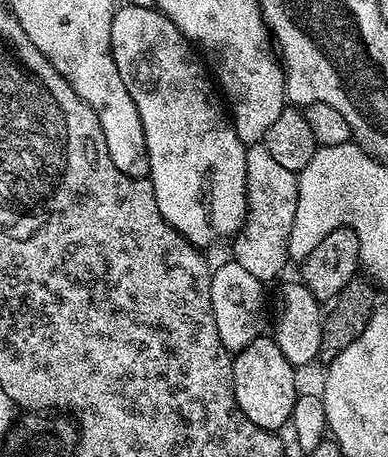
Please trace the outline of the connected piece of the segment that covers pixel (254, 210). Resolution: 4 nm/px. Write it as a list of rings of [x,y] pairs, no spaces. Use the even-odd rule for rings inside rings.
[[[255,143],[246,152],[247,218],[235,236],[233,260],[259,282],[267,284],[288,265],[288,244],[295,220],[298,196],[296,171],[282,167],[262,143]]]

